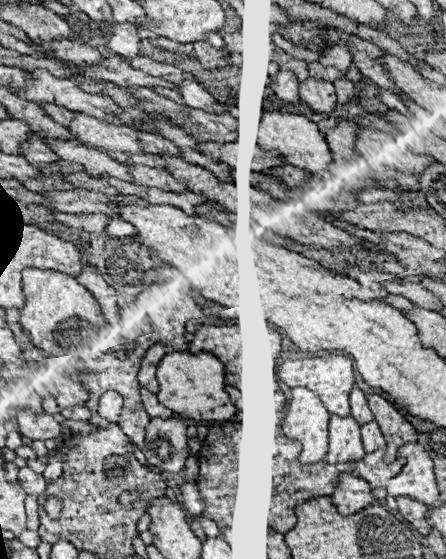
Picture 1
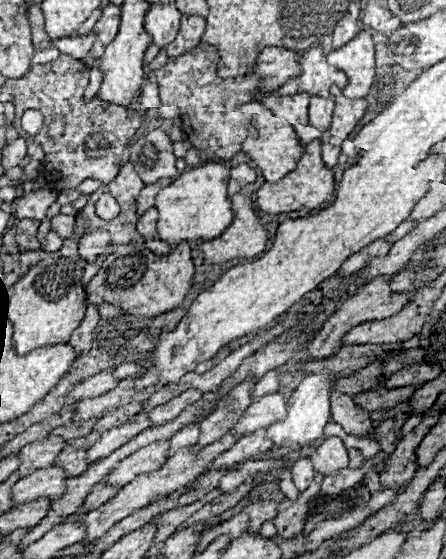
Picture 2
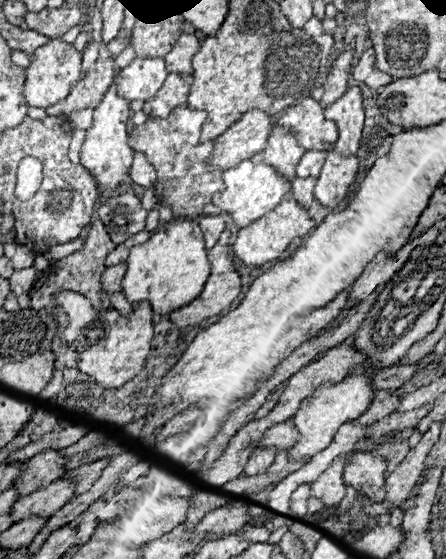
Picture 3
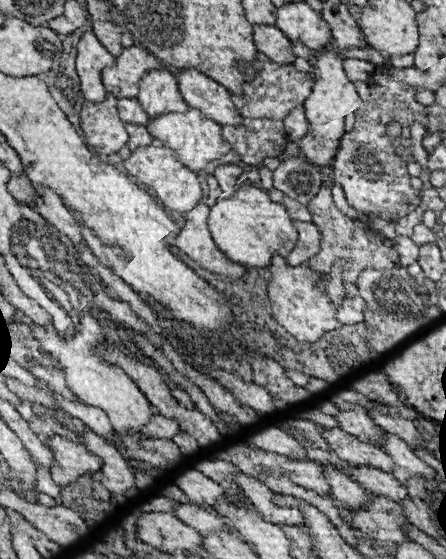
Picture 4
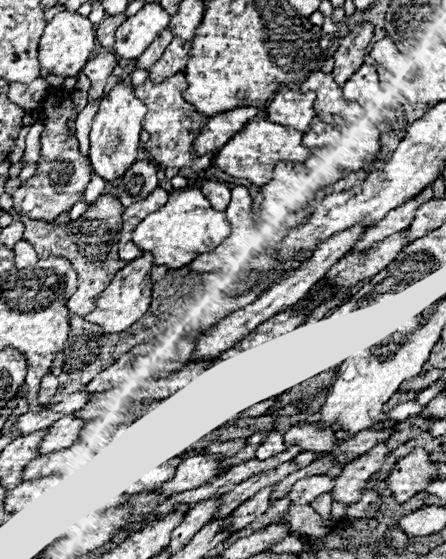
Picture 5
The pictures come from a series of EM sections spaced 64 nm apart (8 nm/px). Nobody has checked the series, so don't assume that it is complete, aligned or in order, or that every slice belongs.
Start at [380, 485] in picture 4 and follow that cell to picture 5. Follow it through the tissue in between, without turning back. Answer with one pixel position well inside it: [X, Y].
[29, 493]

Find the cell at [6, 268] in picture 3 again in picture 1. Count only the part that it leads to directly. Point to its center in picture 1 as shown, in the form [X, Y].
[39, 428]

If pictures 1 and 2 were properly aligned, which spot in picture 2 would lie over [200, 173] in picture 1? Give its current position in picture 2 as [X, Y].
[209, 408]

